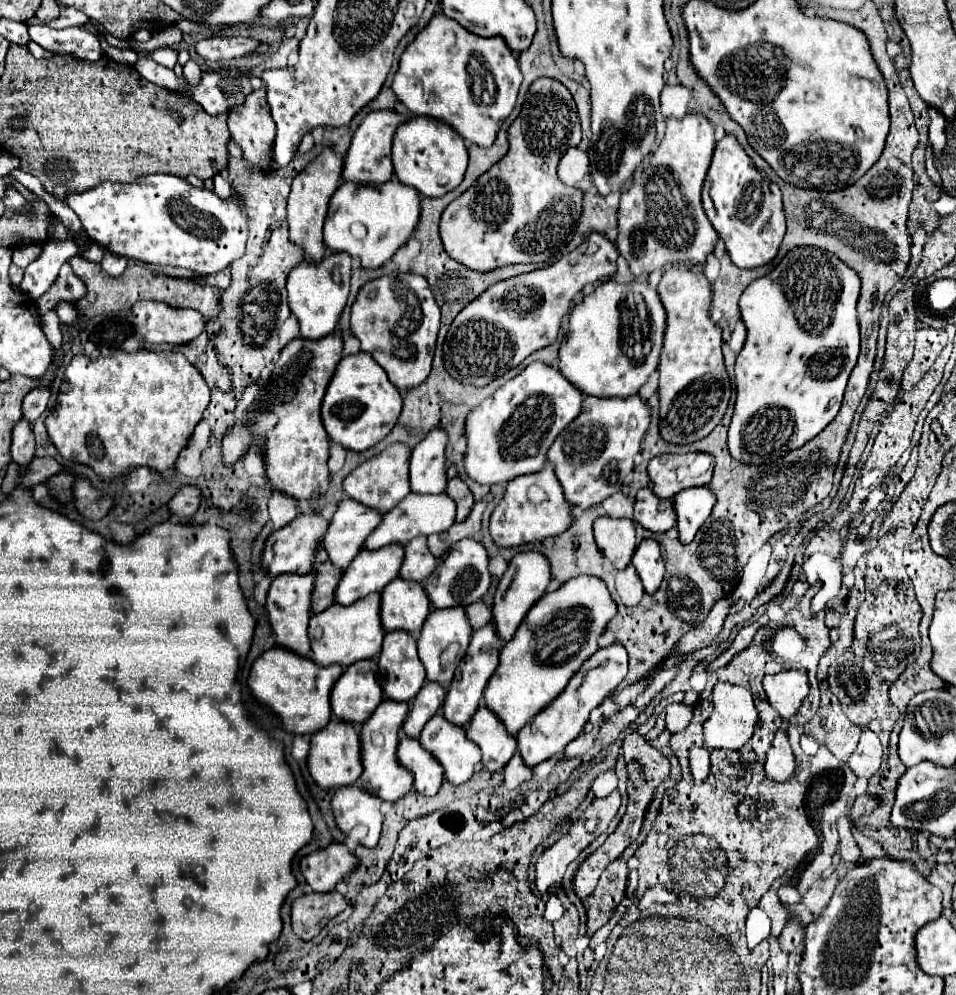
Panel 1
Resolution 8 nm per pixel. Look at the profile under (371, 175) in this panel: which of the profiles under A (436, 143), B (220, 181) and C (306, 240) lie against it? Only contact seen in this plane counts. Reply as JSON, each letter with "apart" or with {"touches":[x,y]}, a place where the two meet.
{"A":{"touches":[392,145]},"B":"apart","C":{"touches":[342,169]}}

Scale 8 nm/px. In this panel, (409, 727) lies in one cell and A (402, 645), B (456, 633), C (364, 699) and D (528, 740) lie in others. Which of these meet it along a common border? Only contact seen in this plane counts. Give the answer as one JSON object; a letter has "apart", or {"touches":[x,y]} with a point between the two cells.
{"A":{"touches":[418,691]},"B":{"touches":[437,683]},"C":"apart","D":"apart"}

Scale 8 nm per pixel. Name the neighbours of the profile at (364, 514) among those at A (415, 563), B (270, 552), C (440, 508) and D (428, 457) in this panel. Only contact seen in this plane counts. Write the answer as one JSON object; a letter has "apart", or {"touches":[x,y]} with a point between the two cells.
{"A":"apart","B":{"touches":[325,532]},"C":{"touches":[373,530]},"D":"apart"}

